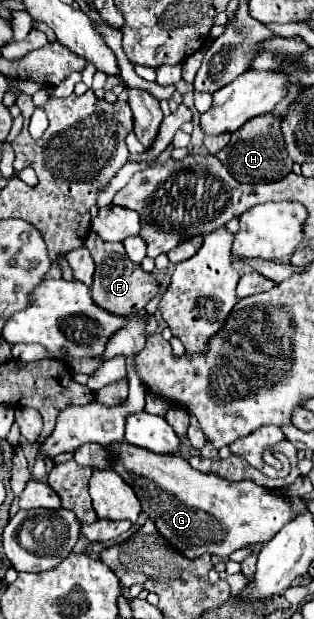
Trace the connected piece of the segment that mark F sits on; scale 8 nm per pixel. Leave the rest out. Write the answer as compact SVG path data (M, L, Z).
M88 236L84 244L92 252L92 258L96 262L92 284L92 298L96 300L96 304L102 304L102 308L108 308L110 312L116 312L120 316L126 316L144 310L144 306L158 294L160 284L156 282L154 272L144 272L140 264L134 264L126 256L122 242L104 242L100 236Z

